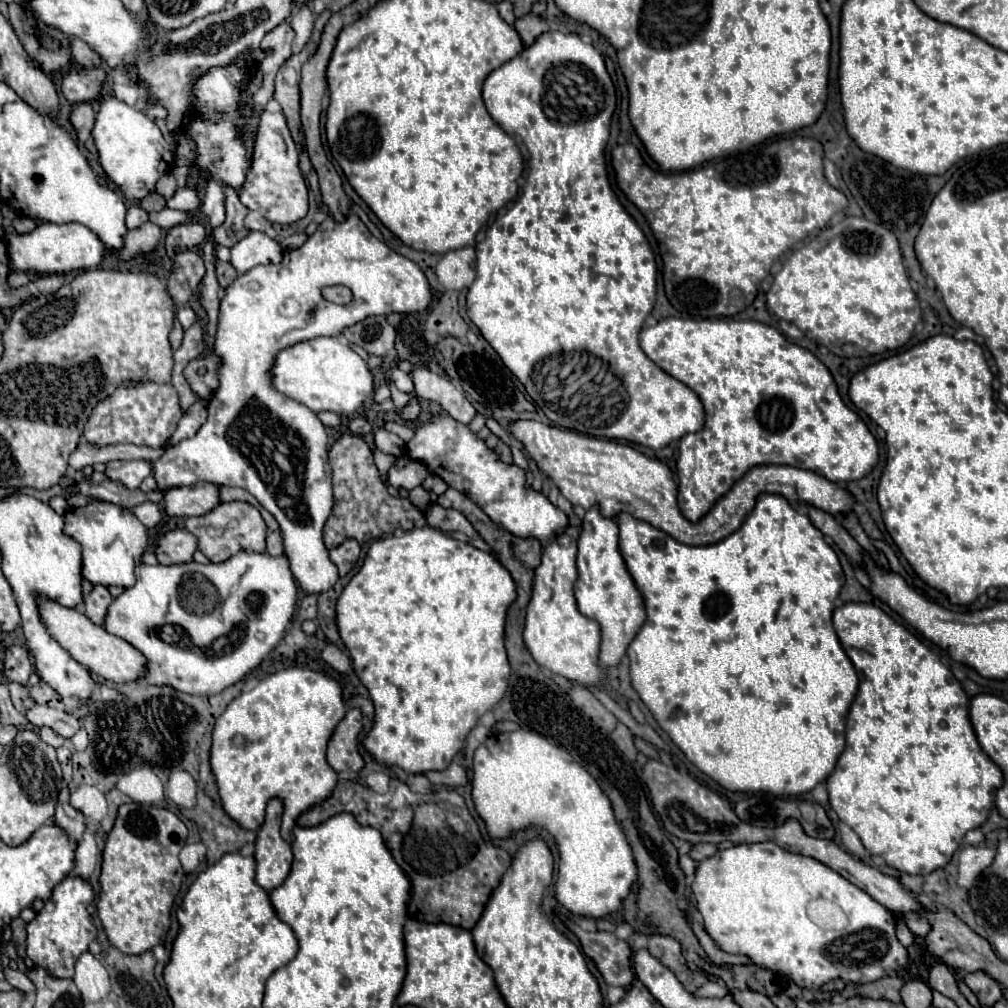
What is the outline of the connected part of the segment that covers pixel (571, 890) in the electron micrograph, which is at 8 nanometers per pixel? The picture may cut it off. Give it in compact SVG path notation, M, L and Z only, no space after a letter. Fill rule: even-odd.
M517 729L511 733L493 735L475 751L471 787L475 809L483 817L491 837L509 837L513 831L521 831L529 825L539 825L551 831L561 851L555 897L571 913L599 919L621 907L625 897L631 893L633 883L637 881L633 851L611 811L611 801L607 795L603 795L599 783L571 757L571 753L553 747L543 735L535 731Z

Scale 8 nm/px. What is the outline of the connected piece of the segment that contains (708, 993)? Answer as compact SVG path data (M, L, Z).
M709 981L709 983L705 983L703 987L699 987L697 991L695 991L695 995L697 997L717 997L717 999L721 999L723 995L727 995L729 991L727 989L723 989L719 983L715 983L715 981Z

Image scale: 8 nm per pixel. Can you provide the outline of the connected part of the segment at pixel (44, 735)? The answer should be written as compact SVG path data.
M41 727L41 729L39 729L39 737L43 739L43 743L47 743L47 745L51 745L51 747L55 747L55 749L65 743L65 739L63 739L59 733L55 733L53 729L49 729L49 727Z

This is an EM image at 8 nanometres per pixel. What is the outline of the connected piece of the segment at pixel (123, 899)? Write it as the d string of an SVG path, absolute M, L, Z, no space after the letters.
M139 803L119 807L115 825L103 849L97 913L109 943L121 953L141 955L163 943L165 927L171 925L171 907L185 877L179 863L179 851L185 845L185 839L187 827L167 809Z

